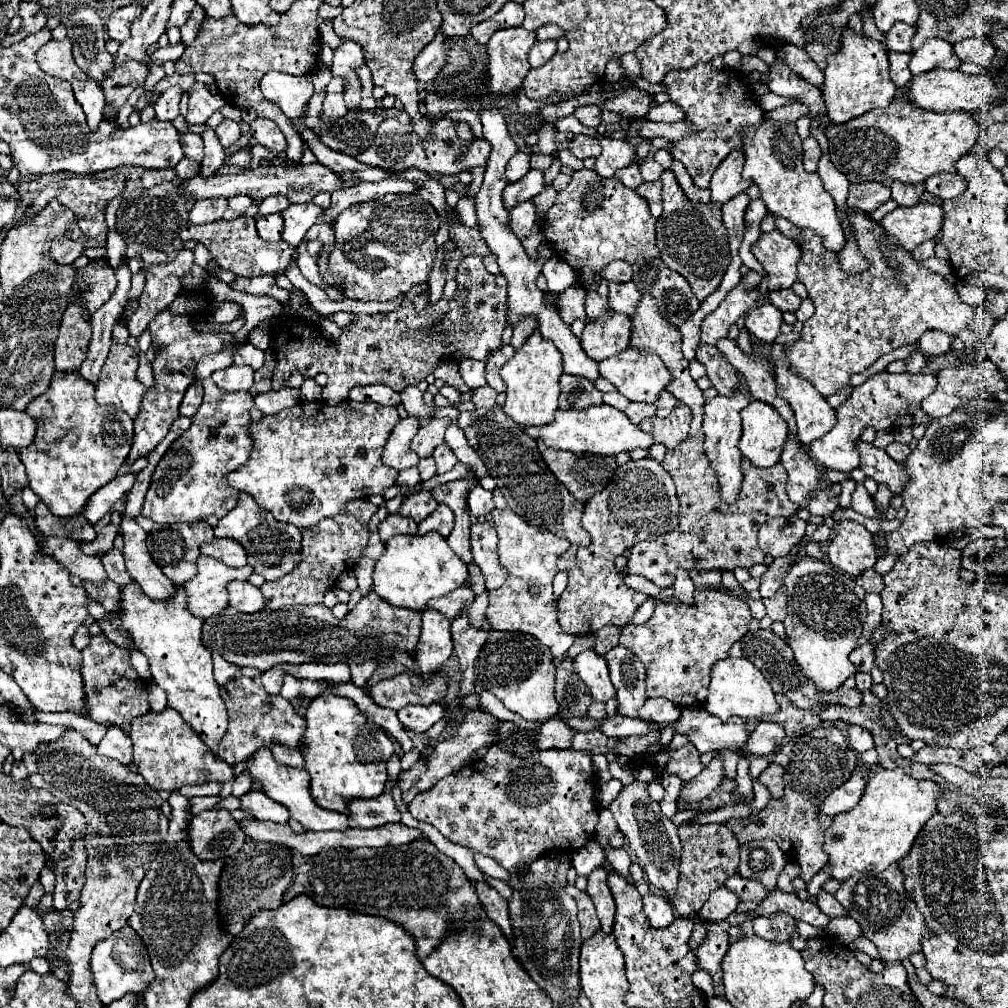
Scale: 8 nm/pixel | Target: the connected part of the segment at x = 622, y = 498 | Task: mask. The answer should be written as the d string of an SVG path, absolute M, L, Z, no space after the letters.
M653 458L631 460L619 466L609 488L601 490L599 494L595 494L591 500L585 502L583 528L591 534L591 544L587 548L577 550L577 564L575 564L577 568L569 570L569 584L565 592L559 596L559 624L567 634L571 636L593 634L603 626L625 626L631 622L637 606L643 604L647 596L623 584L623 576L619 576L619 572L615 570L615 558L641 540L649 540L677 528L677 512L679 512L679 502L673 478Z

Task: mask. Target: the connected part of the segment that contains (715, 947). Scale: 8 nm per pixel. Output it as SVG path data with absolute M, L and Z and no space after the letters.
M733 912L729 918L725 918L723 922L707 922L705 928L707 928L707 936L705 940L697 946L695 950L695 956L697 956L697 966L705 972L711 974L713 978L713 990L715 990L715 996L721 996L723 998L723 986L721 986L721 956L725 956L727 948L729 946L727 930L731 926L739 926L743 924L745 920L753 920L755 916L759 916L759 912L743 912L743 914L737 914Z

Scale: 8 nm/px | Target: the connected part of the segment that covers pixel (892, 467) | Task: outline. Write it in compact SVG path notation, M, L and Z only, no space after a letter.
M857 442L857 448L861 454L859 468L865 472L865 476L873 478L879 484L885 484L893 494L901 494L903 488L909 484L909 476L905 474L901 464L873 444Z

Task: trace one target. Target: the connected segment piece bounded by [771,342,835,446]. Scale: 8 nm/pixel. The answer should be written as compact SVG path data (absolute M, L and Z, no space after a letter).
M777 342L771 344L771 364L773 364L773 374L775 374L775 384L777 384L777 396L785 398L785 400L791 404L791 408L793 408L793 412L795 412L795 418L797 418L797 430L799 430L797 436L799 436L801 444L807 446L807 444L811 444L813 440L817 440L817 438L821 438L823 434L827 434L827 432L833 428L833 424L835 424L835 410L833 410L831 404L817 392L817 388L815 388L809 380L797 376L797 374L789 368L789 360L787 360L787 356L785 356L785 346L783 346L783 344L777 344Z

